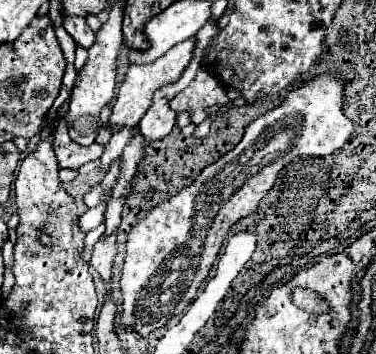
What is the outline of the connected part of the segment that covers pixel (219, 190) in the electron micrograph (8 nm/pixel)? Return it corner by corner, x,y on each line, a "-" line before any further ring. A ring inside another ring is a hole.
321,73
299,89
293,89
277,109
263,113
245,129
241,143
233,151
223,155
213,165
205,167
195,183
171,197
167,203
153,207
147,217
131,229
127,239
123,275
119,281
123,295
121,325
127,331
135,331
139,337
147,337
149,333
165,327
171,317
183,313
183,309
195,299
201,283
207,279
231,227
257,211
259,201
273,189
277,175
285,165
301,155
331,155
349,141
353,123
343,115
343,91
345,79
341,73

